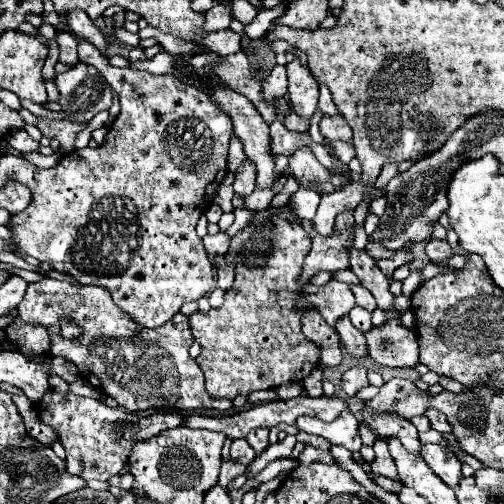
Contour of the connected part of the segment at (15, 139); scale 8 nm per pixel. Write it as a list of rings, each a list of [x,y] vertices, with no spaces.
[[[16,131],[14,135],[8,135],[8,143],[20,151],[20,153],[30,153],[30,151],[38,151],[38,143],[26,133],[26,131]]]

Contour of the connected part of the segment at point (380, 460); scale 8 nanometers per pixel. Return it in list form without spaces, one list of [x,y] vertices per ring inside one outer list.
[[[376,439],[374,445],[372,445],[372,449],[376,453],[376,459],[370,463],[372,473],[374,475],[384,475],[388,479],[396,479],[398,477],[396,463],[392,461],[392,455],[388,451],[388,441],[386,439]]]

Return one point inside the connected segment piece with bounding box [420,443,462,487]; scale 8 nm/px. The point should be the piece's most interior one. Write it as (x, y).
(445, 465)

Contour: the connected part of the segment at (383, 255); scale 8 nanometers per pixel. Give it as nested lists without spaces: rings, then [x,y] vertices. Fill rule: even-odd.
[[[372,239],[368,241],[366,249],[368,249],[368,255],[370,255],[370,257],[374,257],[374,259],[392,259],[392,257],[396,255],[396,253],[394,253],[394,251],[390,251],[390,249],[386,251],[382,245],[378,245],[378,243],[376,243],[376,241],[372,241]]]

